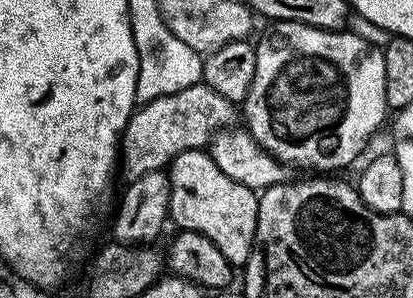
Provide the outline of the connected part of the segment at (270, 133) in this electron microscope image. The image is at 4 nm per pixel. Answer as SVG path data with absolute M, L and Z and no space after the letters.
M276 21L273 22L269 26L270 30L267 31L266 34L263 35L259 41L256 41L256 48L254 50L254 54L256 55L256 75L252 79L252 83L250 84L250 89L246 93L246 99L244 102L244 108L246 108L246 125L245 128L248 130L251 137L256 139L256 143L260 147L264 147L264 151L268 151L272 154L277 161L281 161L283 165L287 167L293 167L293 165L299 165L302 169L318 169L314 171L330 171L326 169L342 169L345 165L350 165L354 160L357 159L358 156L361 155L362 152L366 149L366 144L369 143L370 140L374 137L374 132L377 131L378 128L382 125L382 120L385 119L386 113L388 117L388 106L386 103L386 96L384 95L384 55L382 54L381 48L375 48L373 45L370 45L364 39L362 39L359 35L351 33L349 31L335 31L333 29L317 29L316 27L308 27L304 23L292 23L291 21Z

